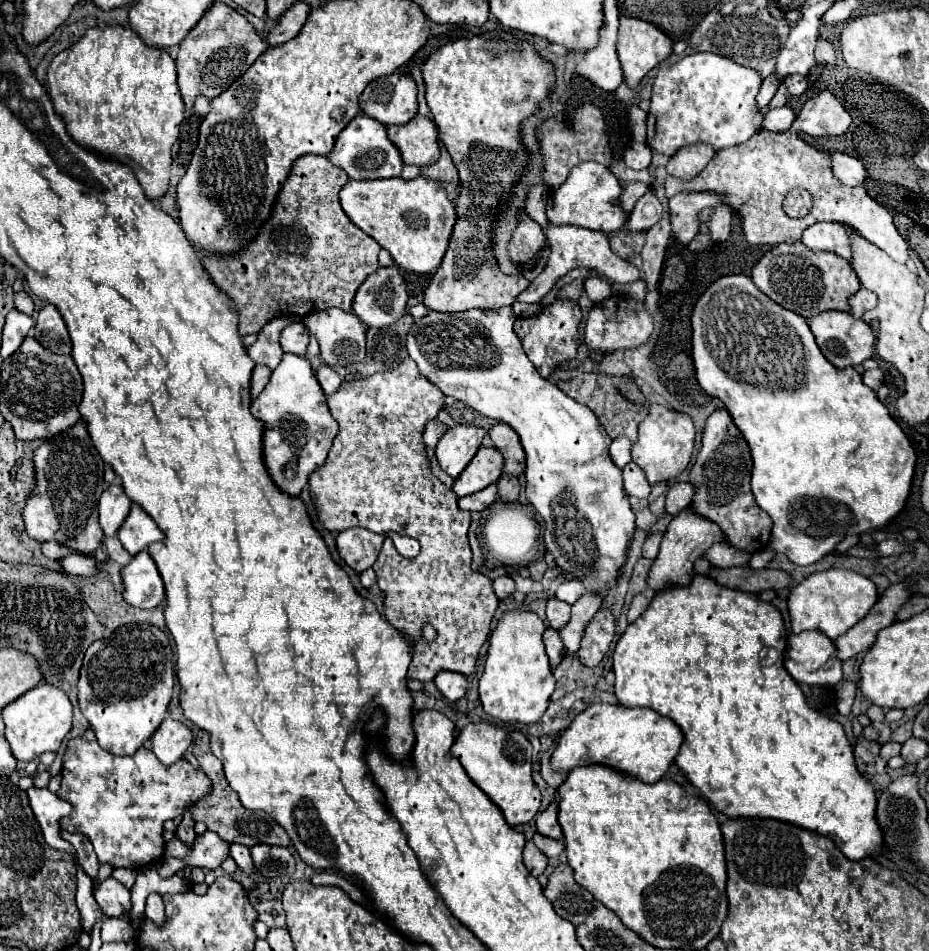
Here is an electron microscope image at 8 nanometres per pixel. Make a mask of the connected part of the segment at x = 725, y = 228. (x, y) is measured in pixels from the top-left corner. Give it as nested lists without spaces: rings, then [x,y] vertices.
[[[720,203],[714,207],[714,215],[708,221],[712,241],[726,241],[726,237],[730,233],[730,219],[732,219],[732,211],[728,205]]]

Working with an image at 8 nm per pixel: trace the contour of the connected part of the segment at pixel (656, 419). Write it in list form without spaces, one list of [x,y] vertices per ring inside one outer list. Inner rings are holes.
[[[650,405],[650,413],[638,425],[638,441],[632,447],[632,461],[644,471],[646,481],[650,485],[676,479],[676,475],[682,473],[690,463],[692,449],[694,449],[694,435],[696,429],[688,415],[668,411],[662,405]]]

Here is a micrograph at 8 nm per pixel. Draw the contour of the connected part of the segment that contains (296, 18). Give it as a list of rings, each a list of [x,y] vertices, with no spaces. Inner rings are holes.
[[[296,1],[296,3],[278,19],[276,27],[274,27],[272,31],[268,31],[266,43],[268,43],[270,47],[276,47],[276,45],[282,45],[282,43],[294,39],[294,37],[300,33],[300,29],[302,29],[302,25],[304,25],[304,21],[306,21],[306,17],[308,17],[310,11],[312,11],[312,9],[310,9],[308,3]]]

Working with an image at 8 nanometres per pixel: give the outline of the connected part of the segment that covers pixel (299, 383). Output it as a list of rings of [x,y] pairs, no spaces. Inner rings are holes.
[[[284,353],[280,365],[272,371],[270,383],[252,401],[250,411],[264,423],[264,461],[270,477],[282,491],[300,495],[310,473],[326,461],[328,449],[338,433],[338,423],[330,415],[326,395],[310,361],[294,353]]]

